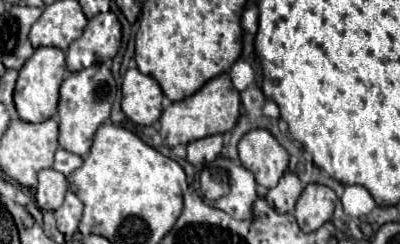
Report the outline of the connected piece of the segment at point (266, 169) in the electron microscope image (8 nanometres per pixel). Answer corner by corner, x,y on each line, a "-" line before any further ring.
267,130
247,132
237,148
241,164
255,174
257,184
273,188
287,170
289,154

